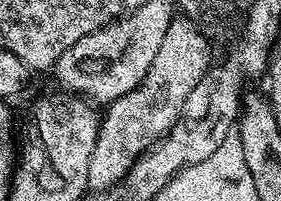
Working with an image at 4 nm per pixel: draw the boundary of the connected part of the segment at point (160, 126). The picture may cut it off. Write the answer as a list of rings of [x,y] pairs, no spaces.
[[[181,17],[167,27],[167,35],[163,35],[163,43],[159,47],[159,55],[155,55],[155,63],[147,71],[145,80],[127,95],[115,99],[104,110],[100,122],[98,141],[95,143],[93,163],[93,181],[104,185],[105,181],[113,181],[125,165],[132,168],[142,154],[145,154],[168,134],[169,129],[181,117],[181,111],[200,81],[210,70],[211,47],[204,35],[199,33],[190,18]]]

